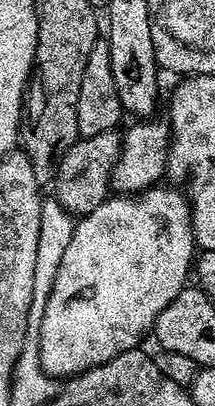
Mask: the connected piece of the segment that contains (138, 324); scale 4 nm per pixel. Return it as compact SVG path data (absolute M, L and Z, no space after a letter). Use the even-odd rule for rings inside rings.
M154 186L146 189L145 192L134 192L132 194L113 194L109 199L104 200L99 206L95 206L95 210L91 210L91 214L80 217L74 223L73 233L71 234L71 242L67 242L67 250L63 250L63 258L59 270L55 274L55 282L49 291L49 297L45 303L45 310L39 317L41 329L37 332L35 343L37 346L37 357L41 360L41 368L51 378L68 378L78 376L80 372L91 370L100 364L111 362L111 358L115 358L124 352L134 351L138 347L137 344L146 335L150 335L153 324L159 318L159 314L163 314L163 310L167 310L167 306L171 301L179 295L187 286L188 278L191 276L191 269L195 264L195 245L193 242L193 220L189 216L189 201L184 191L176 192L173 188L165 188L166 186Z

